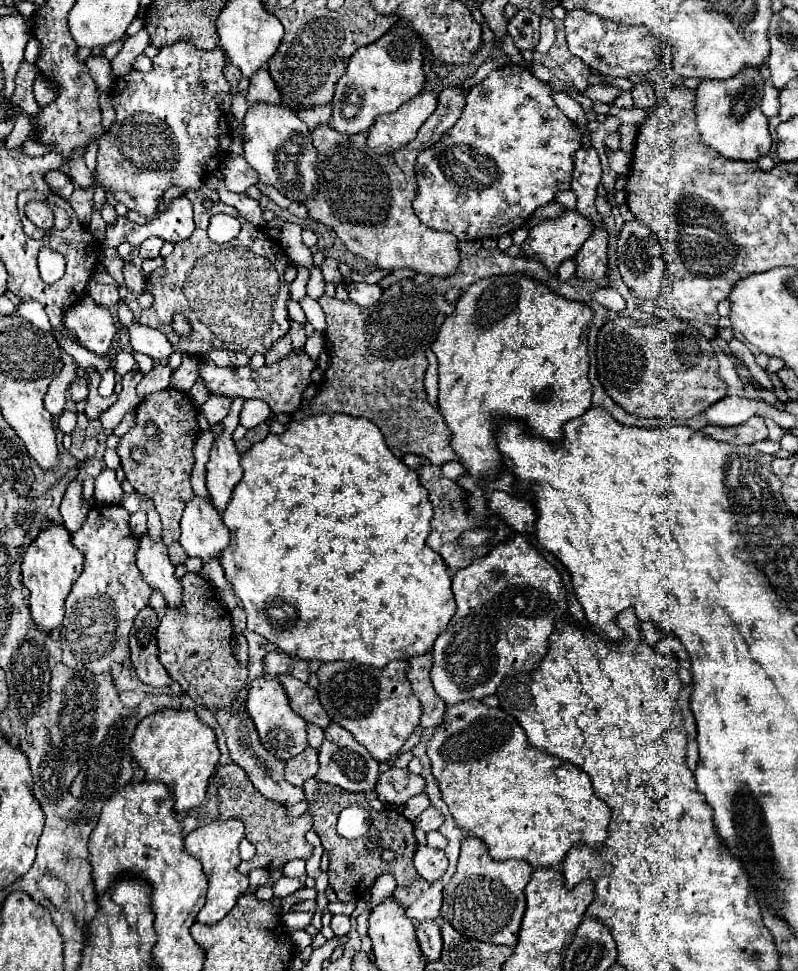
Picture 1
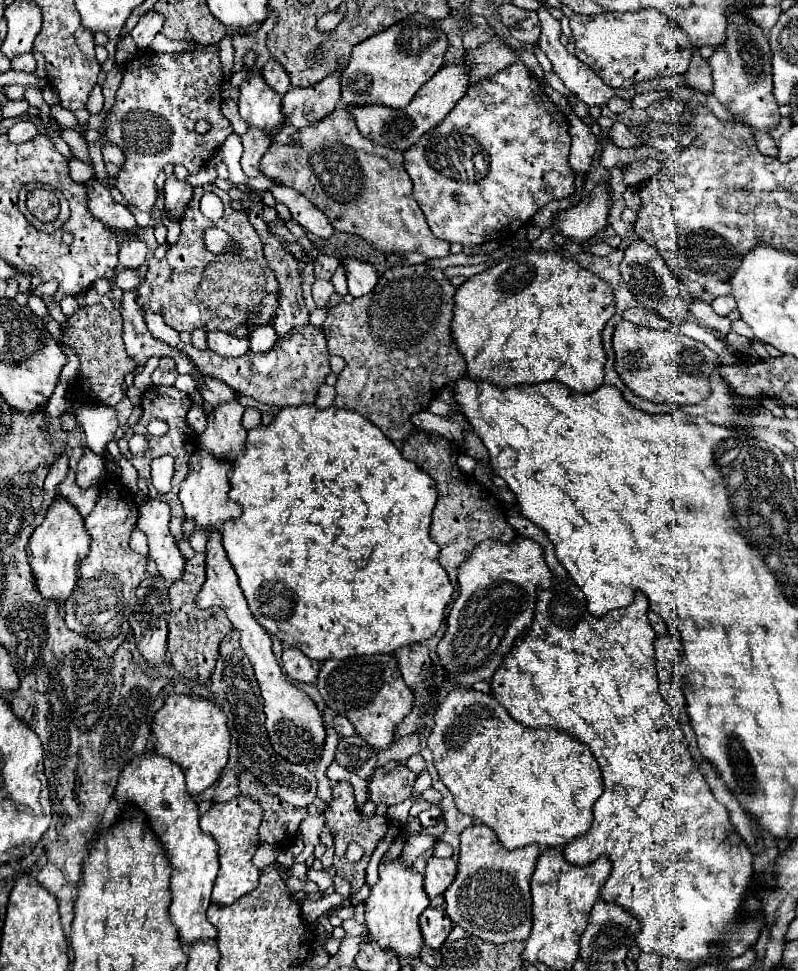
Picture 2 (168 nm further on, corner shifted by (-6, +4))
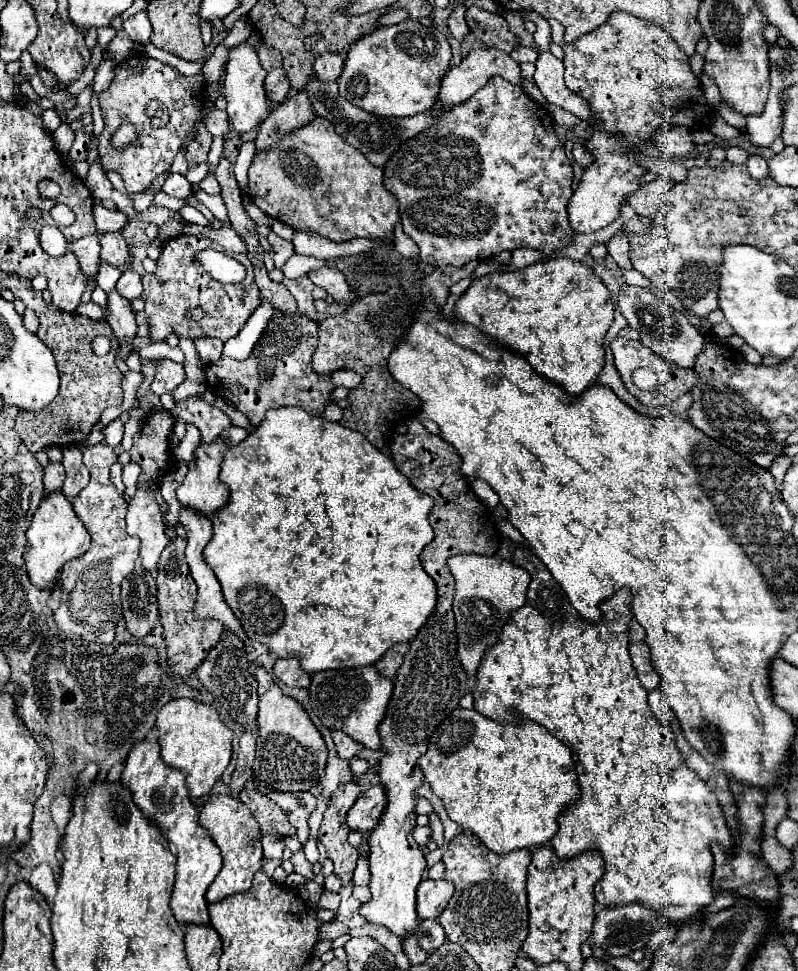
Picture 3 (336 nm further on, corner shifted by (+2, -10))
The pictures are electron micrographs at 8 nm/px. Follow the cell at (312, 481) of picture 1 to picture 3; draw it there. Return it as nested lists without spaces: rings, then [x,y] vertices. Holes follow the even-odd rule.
[[[286,406],[278,410],[266,412],[260,426],[248,434],[244,442],[230,448],[224,454],[220,480],[228,486],[230,498],[228,504],[212,514],[214,536],[204,548],[204,560],[214,570],[226,604],[232,608],[234,616],[242,624],[242,630],[250,640],[266,644],[272,654],[278,658],[298,658],[302,668],[308,674],[322,670],[338,670],[350,666],[366,666],[376,664],[378,656],[390,648],[390,644],[410,642],[418,628],[426,622],[436,604],[436,588],[434,580],[424,572],[420,564],[420,552],[426,544],[432,542],[434,532],[428,522],[428,514],[434,506],[434,500],[428,494],[418,492],[410,480],[394,466],[394,460],[384,456],[378,448],[368,444],[368,440],[354,430],[340,426],[338,422],[328,422],[324,418],[310,416],[306,410],[298,406]]]

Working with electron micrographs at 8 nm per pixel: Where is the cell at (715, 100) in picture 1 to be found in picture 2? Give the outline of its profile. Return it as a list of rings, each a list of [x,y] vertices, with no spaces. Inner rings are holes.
[[[742,14],[730,16],[728,26],[728,42],[722,50],[714,52],[708,60],[712,68],[714,96],[718,102],[734,116],[734,120],[742,122],[756,132],[772,132],[780,122],[778,102],[772,94],[772,66],[770,66],[770,44],[758,26],[752,26],[750,20],[742,18]]]

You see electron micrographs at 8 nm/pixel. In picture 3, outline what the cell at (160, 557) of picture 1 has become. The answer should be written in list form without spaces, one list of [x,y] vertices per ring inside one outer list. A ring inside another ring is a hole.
[[[148,484],[138,488],[136,494],[128,500],[126,532],[142,540],[142,546],[140,546],[142,566],[146,570],[158,568],[160,554],[170,542],[170,538],[164,534],[160,504]]]

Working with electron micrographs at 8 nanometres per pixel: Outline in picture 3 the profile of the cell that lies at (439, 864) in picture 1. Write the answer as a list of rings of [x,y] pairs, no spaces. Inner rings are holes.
[[[422,880],[418,886],[416,912],[418,918],[438,918],[454,894],[454,884],[448,880]]]

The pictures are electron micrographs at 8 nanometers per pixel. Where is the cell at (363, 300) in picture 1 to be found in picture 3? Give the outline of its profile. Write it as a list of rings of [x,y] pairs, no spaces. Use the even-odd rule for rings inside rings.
[[[320,268],[320,270],[314,270],[314,272],[308,272],[308,278],[324,288],[336,302],[354,302],[356,300],[356,294],[352,292],[352,288],[346,284],[346,278],[340,270],[336,268]]]

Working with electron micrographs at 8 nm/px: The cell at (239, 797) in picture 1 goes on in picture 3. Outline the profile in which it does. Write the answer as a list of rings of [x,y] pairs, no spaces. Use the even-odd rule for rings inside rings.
[[[244,788],[238,798],[250,808],[252,816],[258,820],[262,834],[280,834],[280,836],[296,834],[296,828],[290,826],[288,816],[268,796]]]

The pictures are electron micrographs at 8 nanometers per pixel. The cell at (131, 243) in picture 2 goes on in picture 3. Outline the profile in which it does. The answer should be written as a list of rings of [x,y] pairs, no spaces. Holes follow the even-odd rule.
[[[104,232],[104,234],[96,234],[100,238],[100,246],[102,246],[102,260],[114,264],[120,270],[126,270],[126,240],[120,232]]]

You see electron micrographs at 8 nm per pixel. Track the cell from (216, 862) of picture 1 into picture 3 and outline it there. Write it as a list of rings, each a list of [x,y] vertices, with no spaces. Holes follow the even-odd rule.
[[[216,794],[210,796],[204,808],[200,810],[200,824],[208,828],[210,836],[214,838],[224,858],[224,866],[216,876],[216,880],[210,884],[206,892],[206,900],[212,904],[226,896],[246,892],[252,886],[252,876],[262,866],[262,844],[260,844],[262,832],[250,810],[238,798],[232,798],[228,794]]]

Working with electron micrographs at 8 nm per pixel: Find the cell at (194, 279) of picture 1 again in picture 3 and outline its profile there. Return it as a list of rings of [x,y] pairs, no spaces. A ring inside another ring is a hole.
[[[176,236],[168,240],[162,248],[160,258],[156,260],[156,272],[154,274],[144,274],[144,292],[142,298],[146,302],[146,316],[150,324],[150,338],[154,342],[164,342],[168,334],[178,334],[180,338],[198,338],[198,336],[216,336],[222,342],[228,338],[234,338],[246,320],[252,316],[252,312],[260,304],[260,292],[258,286],[254,284],[254,274],[250,268],[250,260],[244,254],[234,254],[226,252],[220,248],[220,244],[212,242],[210,238],[204,236]],[[204,248],[220,250],[232,258],[236,258],[244,268],[246,268],[246,278],[238,284],[220,284],[212,280],[212,276],[202,270],[202,266],[196,262],[196,254]],[[192,308],[202,308],[206,316],[198,322],[186,320],[186,312]]]

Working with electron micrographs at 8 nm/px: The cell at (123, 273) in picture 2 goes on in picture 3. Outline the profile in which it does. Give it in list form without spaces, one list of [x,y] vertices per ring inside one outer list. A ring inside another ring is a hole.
[[[124,270],[118,284],[116,284],[116,290],[126,298],[126,300],[134,300],[142,294],[142,280],[138,276],[138,272],[134,270]]]

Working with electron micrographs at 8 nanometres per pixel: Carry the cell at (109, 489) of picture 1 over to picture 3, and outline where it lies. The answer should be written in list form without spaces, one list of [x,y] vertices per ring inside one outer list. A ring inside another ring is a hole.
[[[116,418],[112,420],[106,428],[104,428],[104,436],[106,436],[106,444],[110,444],[112,448],[116,448],[120,442],[122,442],[122,436],[124,436],[124,422],[122,418]]]

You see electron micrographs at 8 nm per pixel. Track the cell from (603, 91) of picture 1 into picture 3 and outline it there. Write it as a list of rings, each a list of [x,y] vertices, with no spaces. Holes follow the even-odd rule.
[[[614,12],[612,16],[608,16],[608,20],[602,26],[564,44],[562,50],[564,50],[564,68],[566,68],[564,72],[566,88],[582,96],[590,104],[592,118],[596,118],[598,122],[590,138],[586,140],[586,150],[594,156],[594,162],[588,168],[584,168],[582,180],[568,202],[570,224],[576,232],[596,232],[614,222],[620,216],[620,208],[626,196],[630,196],[642,186],[640,178],[646,174],[646,170],[640,168],[638,158],[630,150],[642,152],[646,142],[650,142],[656,132],[668,126],[688,126],[688,128],[708,126],[712,118],[712,108],[706,104],[706,96],[702,92],[698,76],[690,70],[688,56],[678,48],[678,44],[668,32],[664,32],[656,24],[644,22],[642,18]]]

